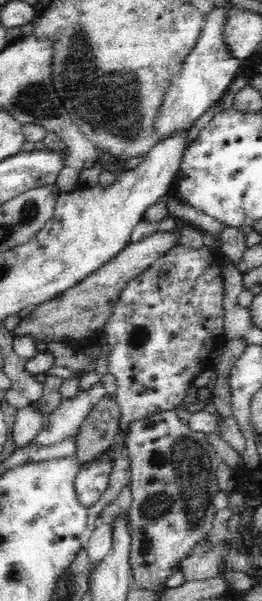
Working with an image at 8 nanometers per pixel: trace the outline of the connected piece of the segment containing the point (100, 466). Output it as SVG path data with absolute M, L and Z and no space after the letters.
M107 450L96 459L82 463L82 467L77 472L77 478L73 482L81 506L88 509L99 501L101 494L105 492L107 484L109 484L109 474L111 474L113 462L120 455L122 454L111 455Z

